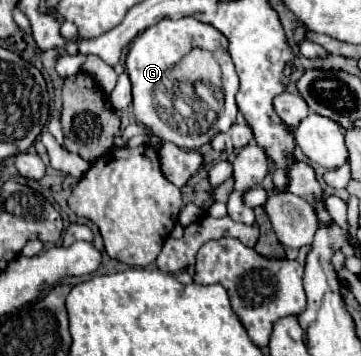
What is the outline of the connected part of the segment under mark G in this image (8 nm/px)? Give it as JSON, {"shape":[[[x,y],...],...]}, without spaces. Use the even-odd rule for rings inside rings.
{"shape":[[[189,16],[181,20],[165,18],[139,34],[131,42],[129,54],[125,58],[137,122],[145,124],[153,134],[161,136],[163,142],[173,142],[179,148],[199,148],[209,142],[217,132],[223,132],[229,124],[233,124],[235,116],[225,112],[225,104],[235,102],[239,80],[227,52],[227,44],[227,38],[217,28]],[[191,48],[205,48],[213,52],[217,68],[213,68],[211,78],[205,78],[201,72],[191,72],[189,76],[189,70],[183,72],[183,68],[175,68],[175,64],[187,52],[191,52]]]}

